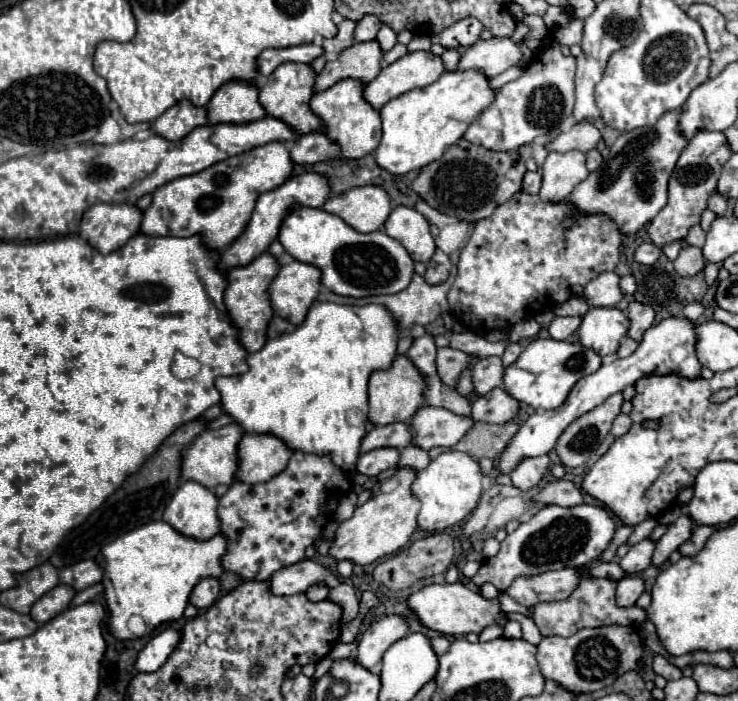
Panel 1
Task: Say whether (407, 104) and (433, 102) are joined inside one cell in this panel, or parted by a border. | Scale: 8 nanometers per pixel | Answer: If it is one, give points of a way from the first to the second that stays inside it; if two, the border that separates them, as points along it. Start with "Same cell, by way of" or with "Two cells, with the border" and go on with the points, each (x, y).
Same cell, by way of (420, 104)

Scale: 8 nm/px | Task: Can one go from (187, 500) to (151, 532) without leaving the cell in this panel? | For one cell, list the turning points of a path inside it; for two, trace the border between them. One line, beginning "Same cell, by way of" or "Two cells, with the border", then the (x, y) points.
Two cells, with the border (163, 520), (172, 525), (182, 535), (194, 537), (194, 539), (208, 540), (210, 537), (214, 537), (214, 535), (221, 532)

